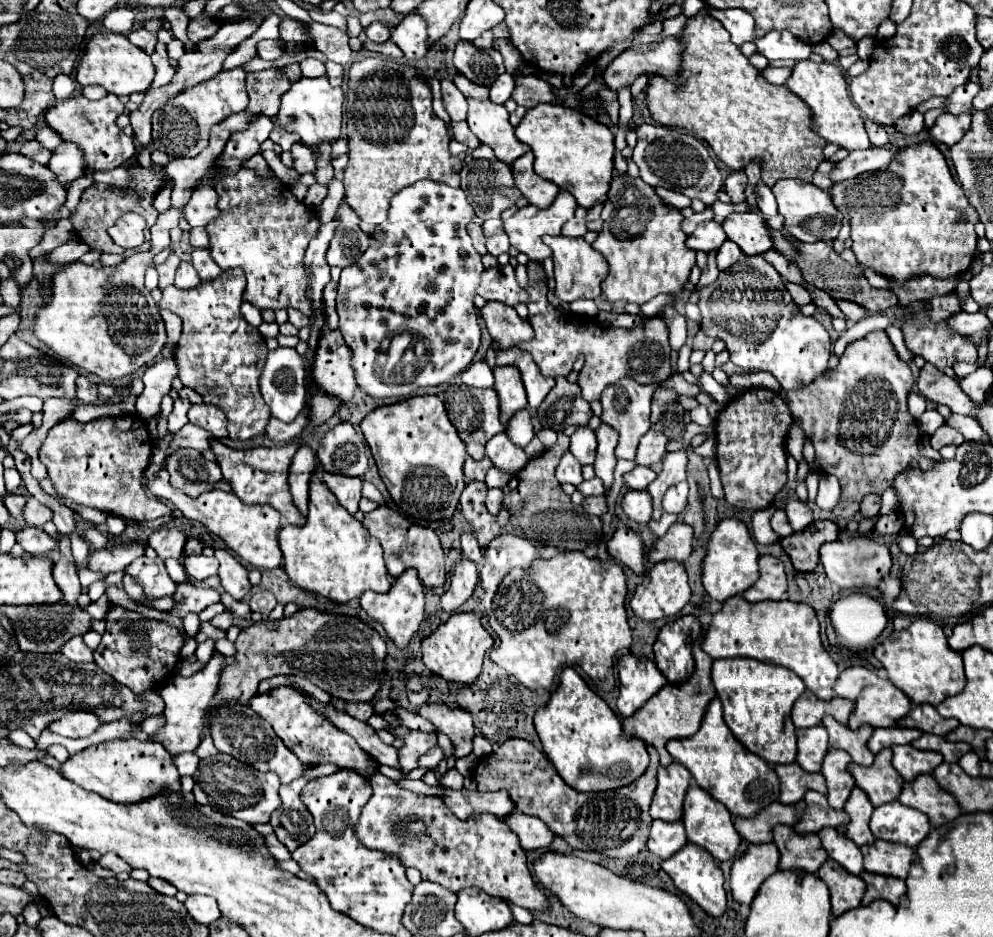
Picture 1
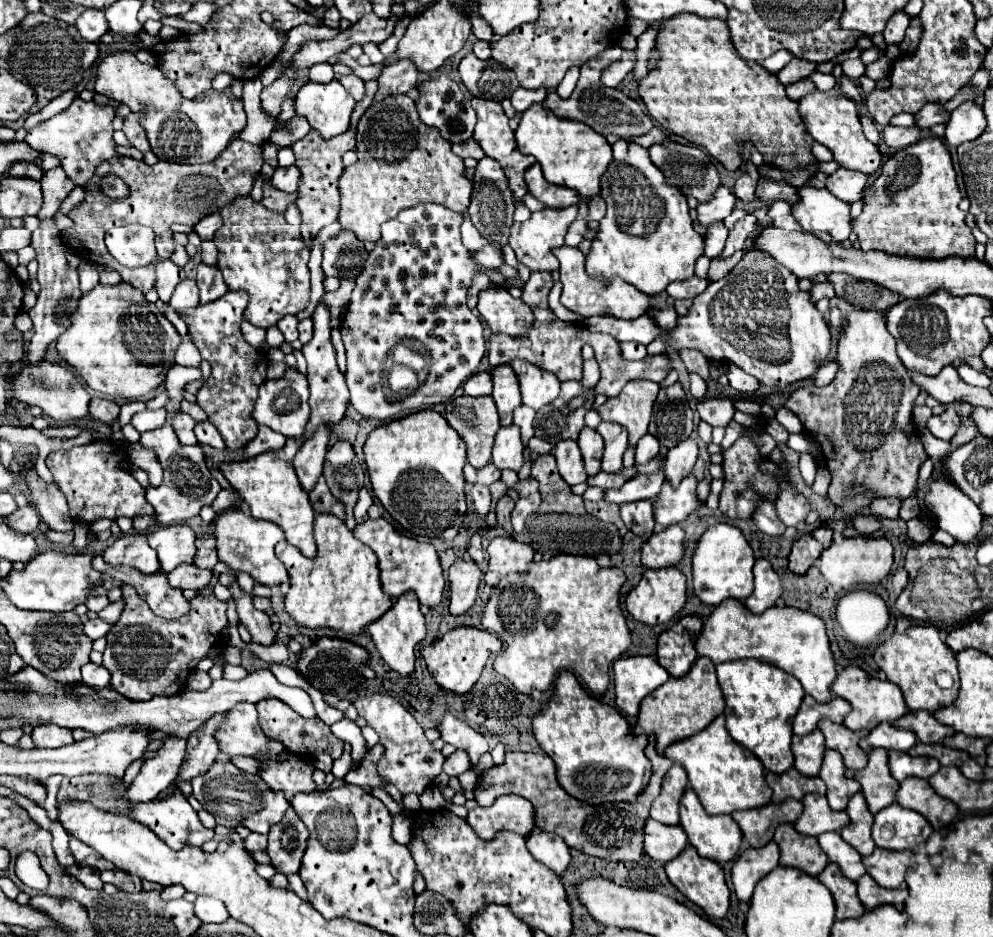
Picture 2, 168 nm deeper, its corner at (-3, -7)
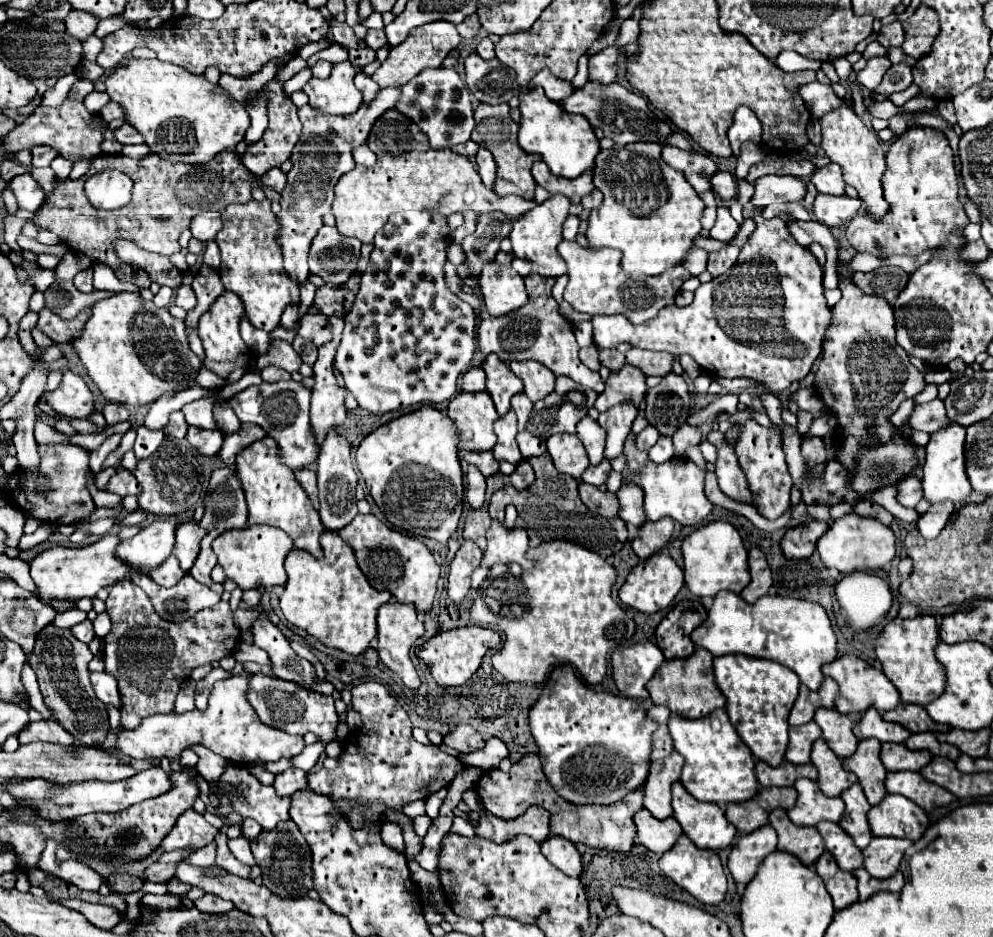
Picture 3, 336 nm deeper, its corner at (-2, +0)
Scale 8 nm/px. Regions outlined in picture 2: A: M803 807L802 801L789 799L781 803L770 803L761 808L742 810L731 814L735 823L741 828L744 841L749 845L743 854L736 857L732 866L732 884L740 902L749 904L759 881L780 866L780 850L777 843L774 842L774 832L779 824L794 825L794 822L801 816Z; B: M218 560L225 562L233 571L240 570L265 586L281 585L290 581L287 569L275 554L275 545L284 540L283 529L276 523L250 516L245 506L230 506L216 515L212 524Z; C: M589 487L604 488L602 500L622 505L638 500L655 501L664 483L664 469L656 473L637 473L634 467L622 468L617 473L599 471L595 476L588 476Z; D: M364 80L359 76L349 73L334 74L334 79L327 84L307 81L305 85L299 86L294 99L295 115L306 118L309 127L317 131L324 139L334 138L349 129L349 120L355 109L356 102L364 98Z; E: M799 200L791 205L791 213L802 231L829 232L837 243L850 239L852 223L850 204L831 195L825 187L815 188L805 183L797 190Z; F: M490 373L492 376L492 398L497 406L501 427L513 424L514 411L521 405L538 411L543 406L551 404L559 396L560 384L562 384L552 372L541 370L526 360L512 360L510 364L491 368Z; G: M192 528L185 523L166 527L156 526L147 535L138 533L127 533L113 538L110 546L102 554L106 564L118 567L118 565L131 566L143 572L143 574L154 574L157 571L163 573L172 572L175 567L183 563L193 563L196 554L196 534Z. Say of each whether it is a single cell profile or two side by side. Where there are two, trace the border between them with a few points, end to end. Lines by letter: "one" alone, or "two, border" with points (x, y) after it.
A: two, border (773, 841), (771, 840), (759, 847), (749, 847)
B: one
C: two, border (638, 474), (632, 476), (618, 488), (608, 488), (606, 490)
D: two, border (334, 79), (344, 89), (356, 101)
E: one
F: two, border (510, 364), (517, 378), (522, 404)
G: two, border (146, 535), (147, 543), (156, 552), (160, 570)

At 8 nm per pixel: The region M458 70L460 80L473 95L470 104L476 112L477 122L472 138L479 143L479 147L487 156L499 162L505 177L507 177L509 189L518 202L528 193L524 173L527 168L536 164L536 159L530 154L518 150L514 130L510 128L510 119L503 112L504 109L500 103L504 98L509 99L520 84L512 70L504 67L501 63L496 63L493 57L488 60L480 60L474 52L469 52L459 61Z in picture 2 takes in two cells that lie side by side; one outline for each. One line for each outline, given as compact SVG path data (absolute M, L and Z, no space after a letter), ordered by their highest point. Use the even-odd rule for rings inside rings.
M469 52L459 61L460 80L476 99L495 100L501 103L520 85L515 74L496 60L480 60L474 52Z
M473 97L470 99L470 104L477 116L472 138L479 143L479 147L487 156L499 162L505 177L507 177L509 189L513 192L516 201L520 201L528 193L524 173L527 168L536 164L536 159L530 154L518 150L514 130L510 128L510 119L505 115L504 109L498 101Z

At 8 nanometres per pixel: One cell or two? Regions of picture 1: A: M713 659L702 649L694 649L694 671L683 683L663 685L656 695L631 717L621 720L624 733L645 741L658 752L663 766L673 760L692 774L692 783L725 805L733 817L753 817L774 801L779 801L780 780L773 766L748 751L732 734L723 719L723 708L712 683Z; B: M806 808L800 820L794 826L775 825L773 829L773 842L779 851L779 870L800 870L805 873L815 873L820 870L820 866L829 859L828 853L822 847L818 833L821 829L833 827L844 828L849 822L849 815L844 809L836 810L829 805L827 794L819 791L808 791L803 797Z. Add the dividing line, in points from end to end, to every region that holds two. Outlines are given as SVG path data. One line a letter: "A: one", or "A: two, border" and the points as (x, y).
A: two, border (716, 698), (707, 705), (699, 727), (692, 734), (672, 738), (665, 745), (673, 759)
B: two, border (793, 826), (797, 832), (815, 832), (817, 834)

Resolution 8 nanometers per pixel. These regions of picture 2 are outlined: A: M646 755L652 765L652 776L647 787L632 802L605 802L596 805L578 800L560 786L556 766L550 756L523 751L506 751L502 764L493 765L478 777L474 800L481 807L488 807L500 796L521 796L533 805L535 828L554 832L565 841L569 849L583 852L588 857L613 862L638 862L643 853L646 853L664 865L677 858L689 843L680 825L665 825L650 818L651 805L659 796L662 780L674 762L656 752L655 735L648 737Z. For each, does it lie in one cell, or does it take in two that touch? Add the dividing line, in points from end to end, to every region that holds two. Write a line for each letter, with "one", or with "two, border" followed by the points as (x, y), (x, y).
A: two, border (649, 816), (643, 824), (644, 852)

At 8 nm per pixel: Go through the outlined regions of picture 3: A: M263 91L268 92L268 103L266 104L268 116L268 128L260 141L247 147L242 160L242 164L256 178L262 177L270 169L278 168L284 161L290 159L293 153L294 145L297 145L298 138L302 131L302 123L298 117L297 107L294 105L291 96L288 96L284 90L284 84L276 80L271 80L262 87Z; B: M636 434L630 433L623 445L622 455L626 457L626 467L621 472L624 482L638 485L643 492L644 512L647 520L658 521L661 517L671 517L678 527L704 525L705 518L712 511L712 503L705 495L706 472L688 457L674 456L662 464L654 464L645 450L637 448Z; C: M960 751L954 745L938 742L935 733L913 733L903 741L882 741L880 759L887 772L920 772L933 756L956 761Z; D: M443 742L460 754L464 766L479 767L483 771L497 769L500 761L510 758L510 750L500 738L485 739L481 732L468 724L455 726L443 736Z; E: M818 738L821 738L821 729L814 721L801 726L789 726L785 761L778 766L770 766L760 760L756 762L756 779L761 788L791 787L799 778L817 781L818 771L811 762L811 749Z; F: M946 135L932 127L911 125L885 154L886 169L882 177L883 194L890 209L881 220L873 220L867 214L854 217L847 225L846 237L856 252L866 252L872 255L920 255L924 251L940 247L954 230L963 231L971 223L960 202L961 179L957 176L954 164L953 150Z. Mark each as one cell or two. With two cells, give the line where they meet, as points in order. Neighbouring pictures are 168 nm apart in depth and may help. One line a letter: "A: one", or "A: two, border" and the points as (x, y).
A: one
B: one
C: two, border (902, 741), (910, 749), (925, 749), (932, 756)
D: two, border (486, 739), (484, 746), (480, 749), (460, 754)
E: two, border (785, 761), (796, 764), (811, 762)
F: one

